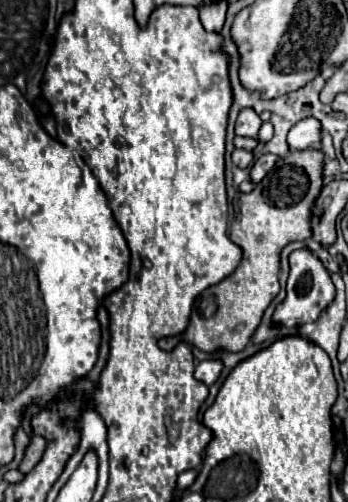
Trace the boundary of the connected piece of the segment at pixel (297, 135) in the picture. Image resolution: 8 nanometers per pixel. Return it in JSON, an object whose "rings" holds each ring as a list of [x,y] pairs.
{"rings":[[[303,118],[297,122],[287,136],[291,150],[305,150],[321,140],[321,122],[317,118]]]}

